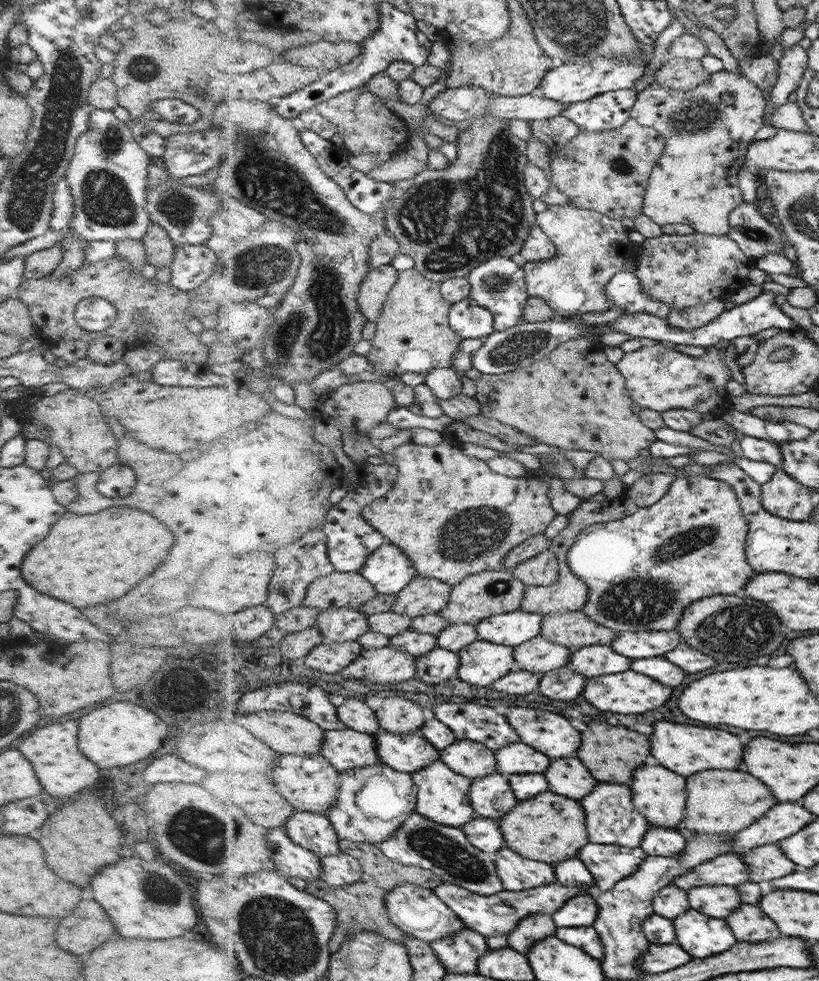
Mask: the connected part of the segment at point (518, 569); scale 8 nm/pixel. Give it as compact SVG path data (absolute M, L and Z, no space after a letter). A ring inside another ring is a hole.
M548 548L540 554L517 564L510 571L526 586L548 587L559 578L559 561Z

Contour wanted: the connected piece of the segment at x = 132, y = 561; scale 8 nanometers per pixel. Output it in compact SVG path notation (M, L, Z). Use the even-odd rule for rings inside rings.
M119 502L116 508L79 515L66 511L44 540L24 557L21 573L37 592L66 602L76 609L106 604L132 590L144 576L166 558L174 535L160 520L128 508Z

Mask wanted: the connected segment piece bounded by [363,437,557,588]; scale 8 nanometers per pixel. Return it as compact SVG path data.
M451 437L450 439L450 441L446 440L435 446L409 442L396 448L394 450L395 464L400 469L400 476L397 484L395 484L395 488L380 500L369 504L363 513L376 528L380 529L380 532L388 538L389 542L399 545L400 548L403 548L407 552L420 575L447 581L448 584L452 584L455 588L456 585L459 585L463 580L476 573L504 569L506 556L531 536L544 533L548 525L554 520L557 512L554 512L550 504L550 499L547 495L547 484L541 478L534 476L505 477L504 475L500 475L494 472L487 464L487 461L464 454L463 442L454 441Z

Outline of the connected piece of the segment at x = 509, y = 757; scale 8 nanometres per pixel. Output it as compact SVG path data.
M522 742L509 744L494 752L499 762L499 772L506 776L534 772L542 774L551 766L551 757Z

